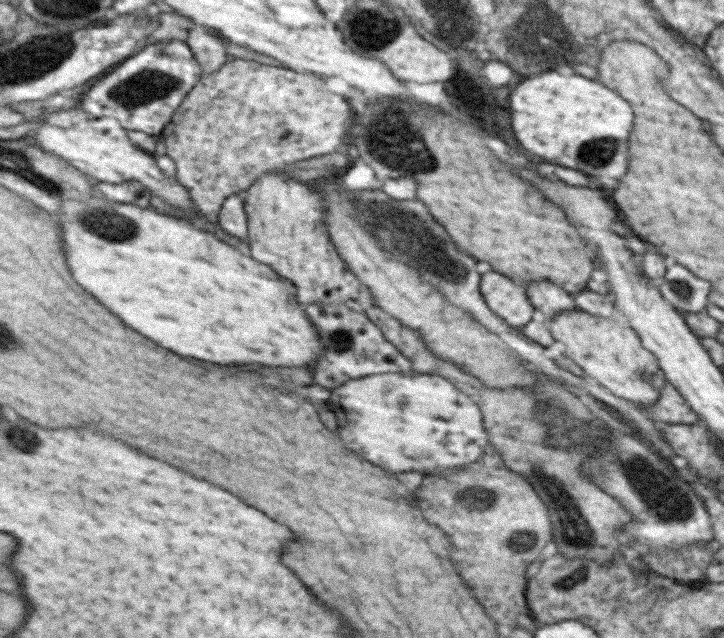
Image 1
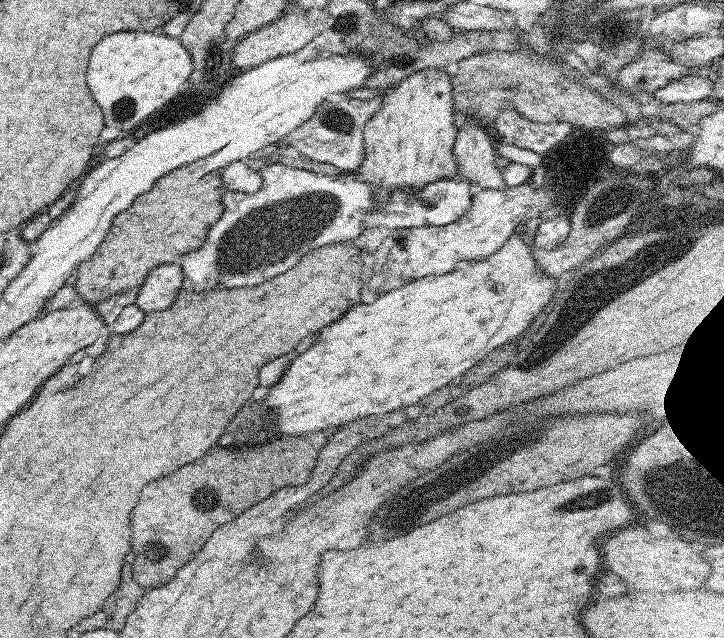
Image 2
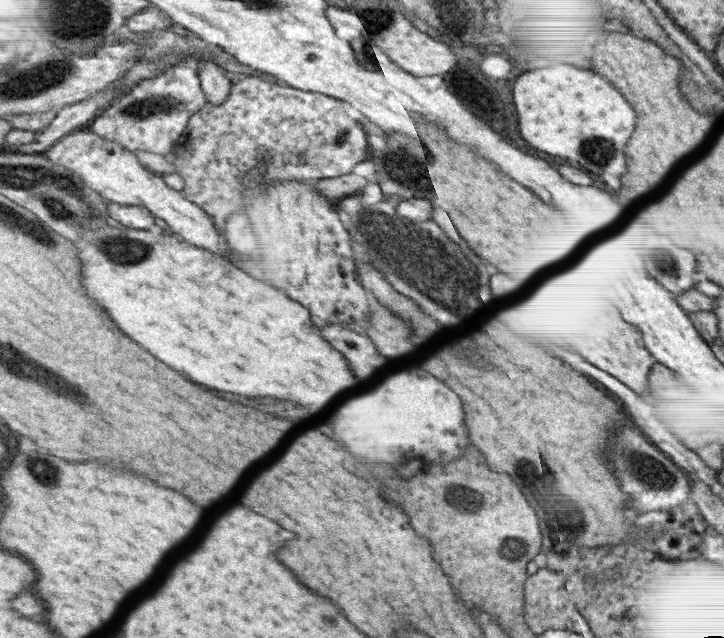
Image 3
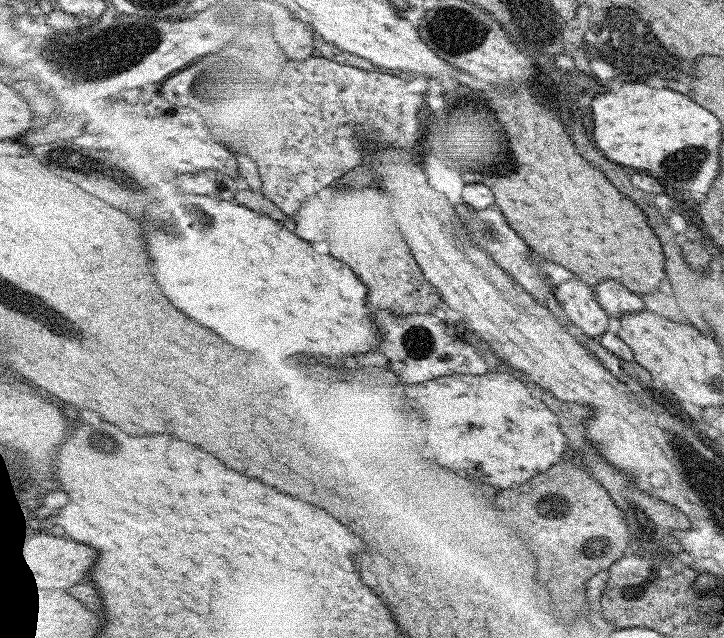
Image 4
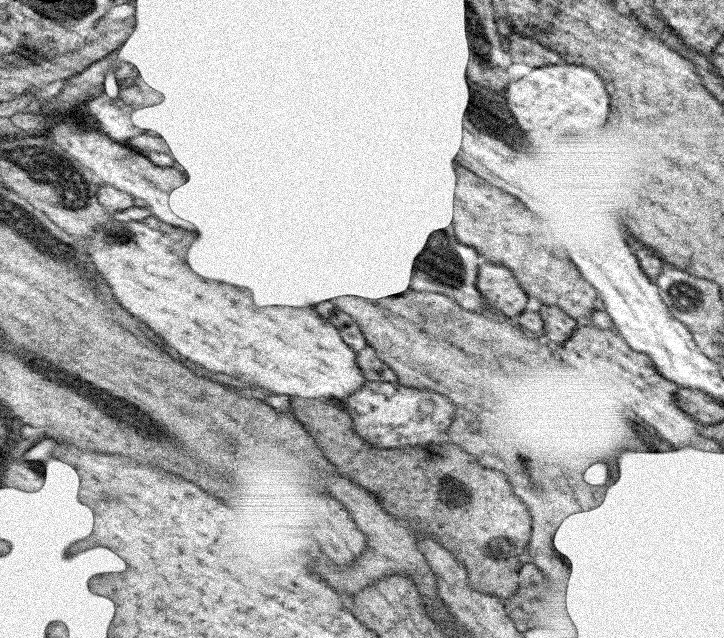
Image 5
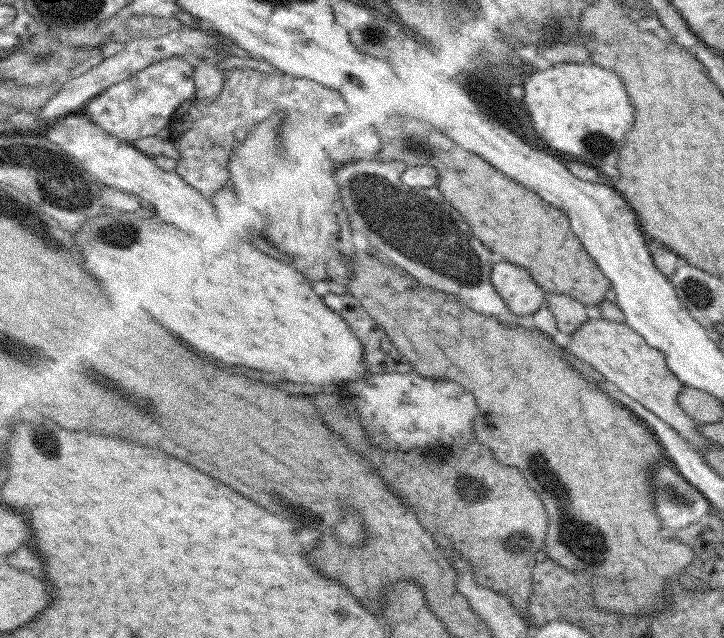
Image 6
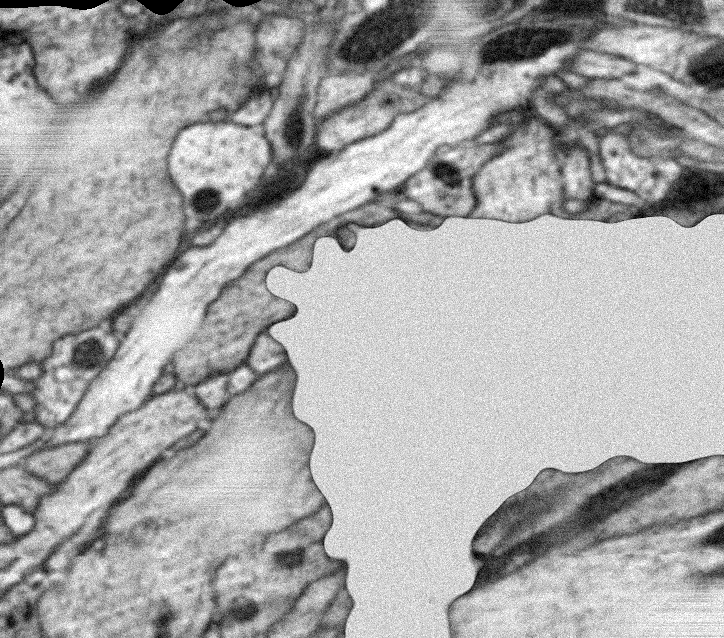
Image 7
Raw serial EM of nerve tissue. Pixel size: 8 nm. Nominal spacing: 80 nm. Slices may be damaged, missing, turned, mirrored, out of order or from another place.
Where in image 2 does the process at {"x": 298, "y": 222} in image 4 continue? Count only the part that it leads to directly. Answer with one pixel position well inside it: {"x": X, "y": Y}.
{"x": 259, "y": 235}

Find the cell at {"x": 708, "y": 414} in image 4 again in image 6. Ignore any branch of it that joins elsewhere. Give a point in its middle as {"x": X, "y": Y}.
{"x": 704, "y": 408}

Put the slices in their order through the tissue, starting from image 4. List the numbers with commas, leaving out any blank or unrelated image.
4, 1, 3, 6, 5, 7, 2

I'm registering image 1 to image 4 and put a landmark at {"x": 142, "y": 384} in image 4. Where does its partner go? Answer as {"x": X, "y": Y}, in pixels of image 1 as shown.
{"x": 52, "y": 373}

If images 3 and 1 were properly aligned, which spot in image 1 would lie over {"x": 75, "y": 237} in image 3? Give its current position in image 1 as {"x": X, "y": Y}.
{"x": 66, "y": 218}

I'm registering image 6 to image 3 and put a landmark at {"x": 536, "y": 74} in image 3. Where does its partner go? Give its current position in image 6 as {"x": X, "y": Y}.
{"x": 549, "y": 75}

